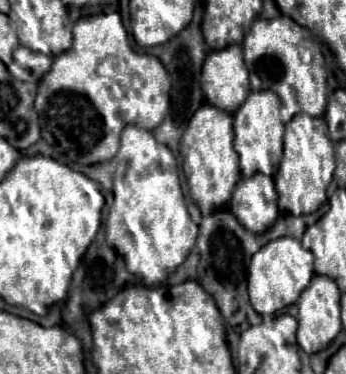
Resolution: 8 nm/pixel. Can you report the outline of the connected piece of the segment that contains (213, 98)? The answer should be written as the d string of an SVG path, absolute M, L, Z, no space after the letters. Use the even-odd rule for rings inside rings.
M239 44L211 52L205 58L201 88L207 102L225 112L233 114L243 104L251 88L249 72L243 64L243 52Z

